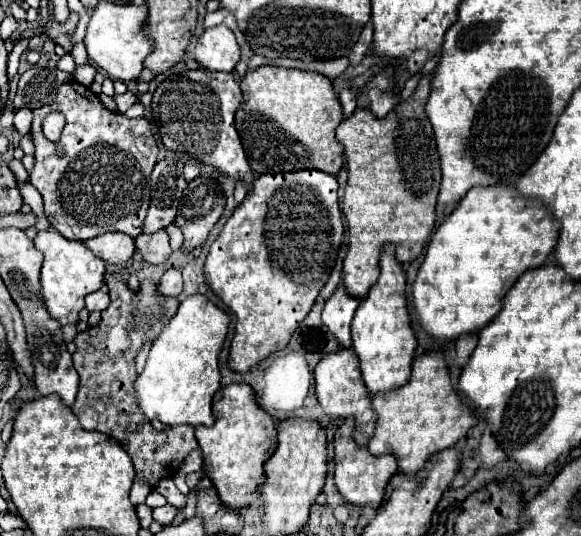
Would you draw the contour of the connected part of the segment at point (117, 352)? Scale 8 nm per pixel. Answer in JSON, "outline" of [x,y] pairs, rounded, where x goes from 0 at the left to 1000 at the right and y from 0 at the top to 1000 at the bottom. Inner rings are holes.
{"outline":[[[184,506],[181,528],[188,535],[191,569],[174,584],[174,603],[167,610],[153,610],[129,629],[133,655],[126,659],[126,681],[136,696],[136,729],[122,763],[136,778],[143,800],[174,804],[201,819],[219,841],[232,868],[225,938],[243,942],[250,938],[253,920],[260,920],[277,894],[298,890],[318,849],[339,838],[336,800],[329,793],[301,793],[287,804],[270,804],[239,763],[229,722],[236,707],[232,666],[239,651],[246,640],[274,629],[281,603],[287,606],[305,584],[308,562],[270,547],[267,524],[250,524],[239,532],[239,543],[229,543],[201,506]]]}

